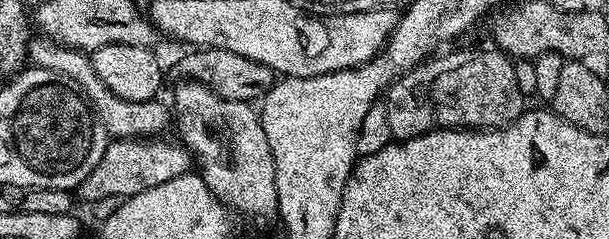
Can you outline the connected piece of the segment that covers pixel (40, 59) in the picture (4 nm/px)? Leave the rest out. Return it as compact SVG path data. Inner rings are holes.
M35 38L31 41L29 60L36 68L53 70L65 78L72 80L79 87L80 92L87 99L88 106L93 109L95 116L105 126L108 137L116 140L134 140L136 138L159 138L173 120L170 107L162 104L162 99L146 100L145 102L129 102L125 98L117 98L101 82L99 75L93 70L91 58L88 53L79 51L78 48L66 48L64 44L57 44L46 38Z

